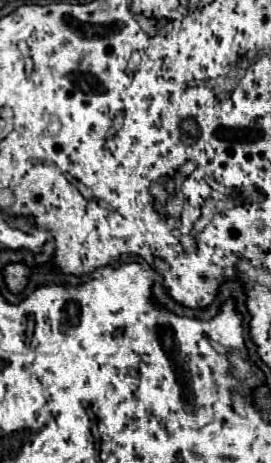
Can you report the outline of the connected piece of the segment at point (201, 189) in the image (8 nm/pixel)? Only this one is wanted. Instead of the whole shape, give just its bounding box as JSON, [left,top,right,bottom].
[181,166,213,207]

